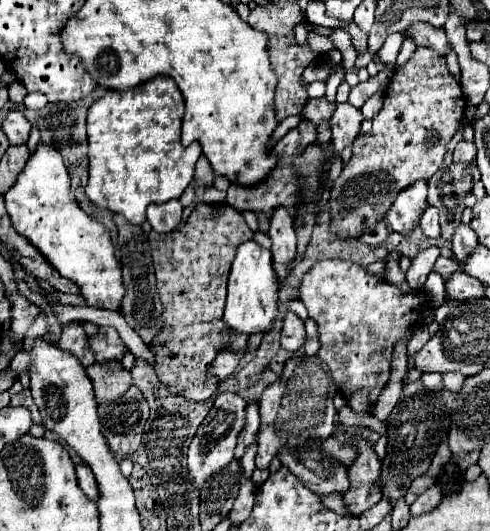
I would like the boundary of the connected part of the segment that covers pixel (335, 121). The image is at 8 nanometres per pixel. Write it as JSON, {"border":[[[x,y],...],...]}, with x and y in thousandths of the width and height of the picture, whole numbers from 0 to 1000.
{"border":[[[690,194],[682,217],[673,220],[673,243],[678,243],[678,281],[682,281],[682,307],[673,315],[673,326],[682,330],[682,337],[694,330],[698,322],[698,303],[694,303],[694,288],[706,273],[718,273],[735,232],[743,228],[735,205],[727,205],[714,194]]]}

